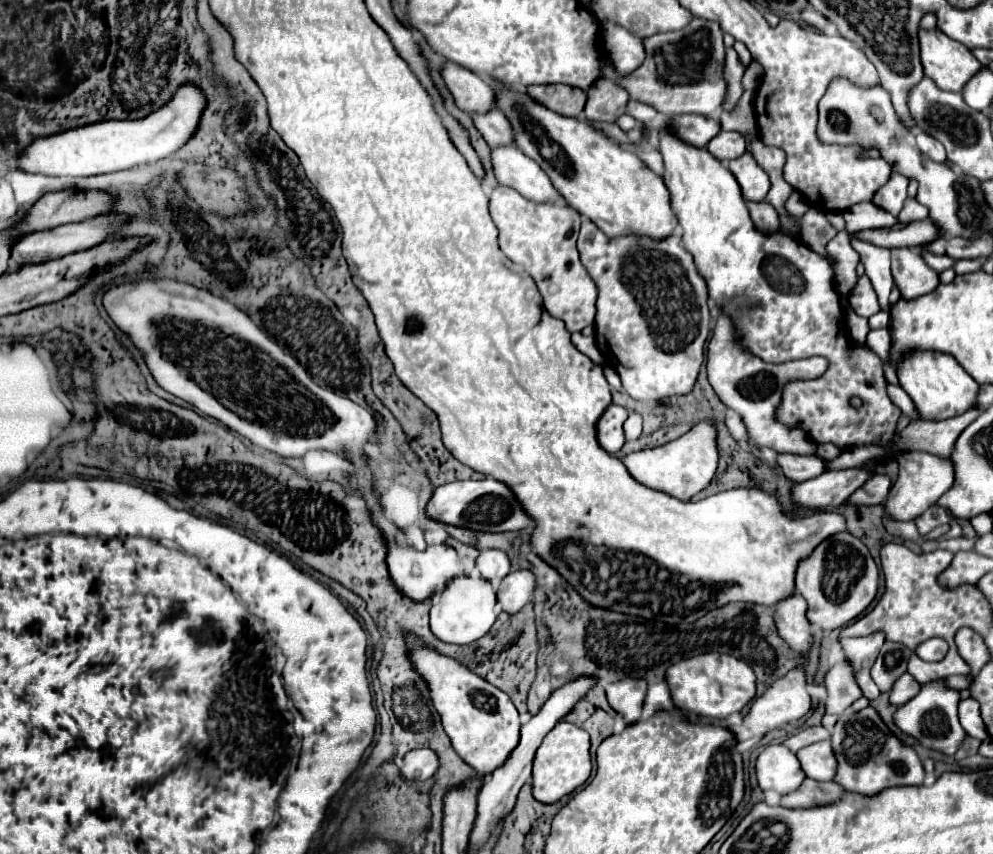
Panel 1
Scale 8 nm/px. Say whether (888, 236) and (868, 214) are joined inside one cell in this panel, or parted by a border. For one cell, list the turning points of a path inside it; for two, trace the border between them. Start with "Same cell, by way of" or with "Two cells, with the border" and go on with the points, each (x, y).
Two cells, with the border (850, 234), (856, 233), (857, 231), (880, 229), (883, 227), (892, 227), (893, 225), (897, 225), (897, 223), (900, 222)

